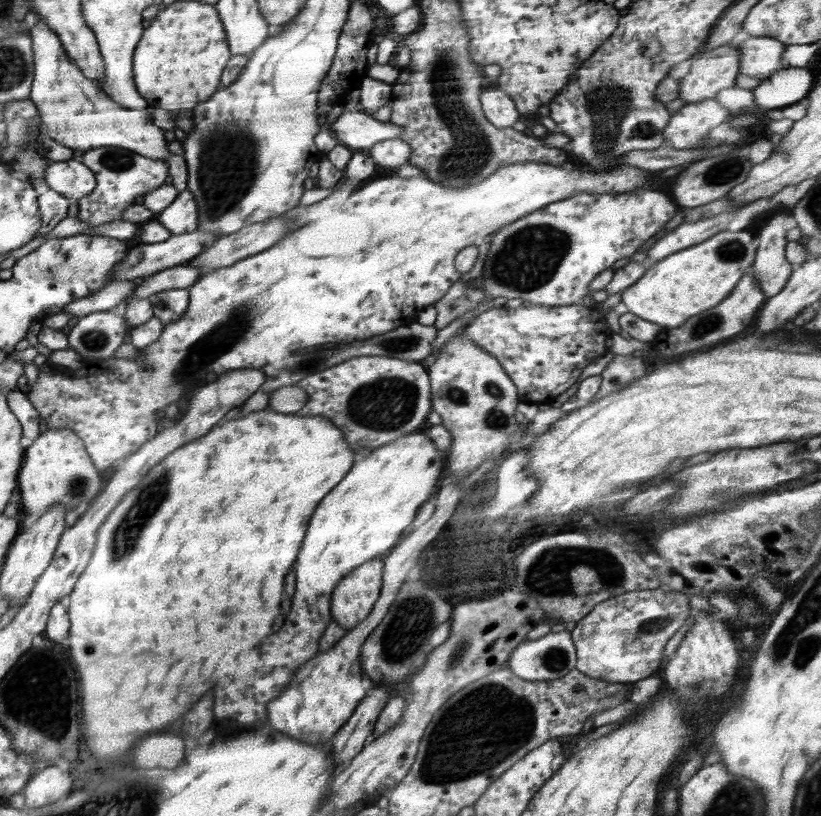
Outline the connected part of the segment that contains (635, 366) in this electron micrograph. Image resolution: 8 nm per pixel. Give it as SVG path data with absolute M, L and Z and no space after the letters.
M614 355L612 361L599 374L601 385L599 391L592 400L598 400L602 396L608 396L612 392L618 392L626 388L632 380L638 380L646 374L646 366L641 357L632 355Z

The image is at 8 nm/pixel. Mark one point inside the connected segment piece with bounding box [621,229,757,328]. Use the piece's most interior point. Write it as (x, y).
(694, 279)

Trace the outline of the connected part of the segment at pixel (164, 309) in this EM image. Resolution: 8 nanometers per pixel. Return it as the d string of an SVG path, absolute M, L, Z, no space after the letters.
M175 288L163 290L149 296L154 317L163 323L177 321L189 303L189 289Z

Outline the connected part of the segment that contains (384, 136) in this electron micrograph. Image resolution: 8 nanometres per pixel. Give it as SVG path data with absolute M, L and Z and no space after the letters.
M366 112L343 113L331 125L333 134L340 144L352 150L372 148L377 142L397 138L400 139L401 126L376 120Z

